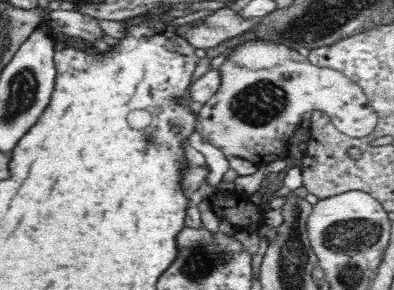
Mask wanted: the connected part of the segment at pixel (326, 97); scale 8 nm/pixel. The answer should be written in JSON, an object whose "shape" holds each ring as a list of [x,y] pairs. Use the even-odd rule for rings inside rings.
{"shape":[[[262,39],[246,41],[227,55],[218,72],[218,91],[205,104],[197,107],[198,132],[208,143],[222,150],[224,155],[241,157],[258,167],[292,155],[293,149],[287,143],[288,139],[294,135],[296,127],[303,120],[302,115],[308,111],[323,112],[342,134],[353,138],[368,136],[377,125],[375,109],[354,80],[334,68],[314,65],[306,56],[298,53],[298,50],[280,43]]]}

